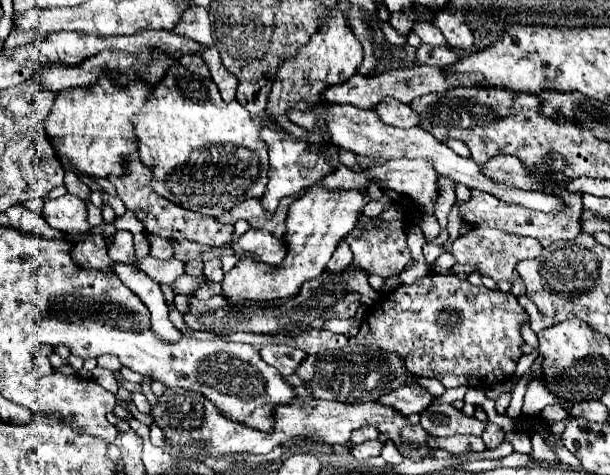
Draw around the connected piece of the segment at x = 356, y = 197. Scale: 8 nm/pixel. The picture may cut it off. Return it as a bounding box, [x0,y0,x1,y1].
[221,184,369,306]

